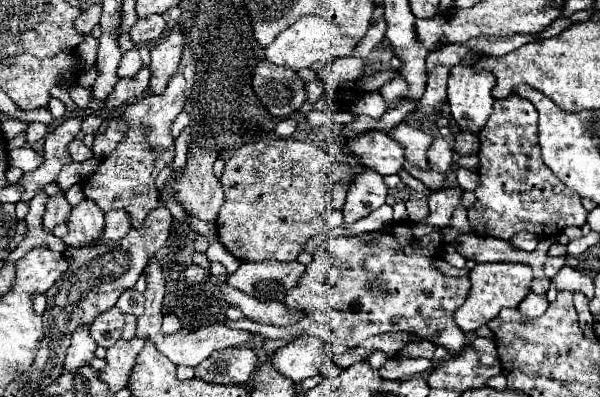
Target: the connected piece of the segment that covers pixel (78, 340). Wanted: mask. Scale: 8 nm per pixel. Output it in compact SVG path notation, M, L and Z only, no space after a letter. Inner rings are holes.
M89 325L79 327L71 337L71 347L67 349L63 371L77 371L79 367L87 365L95 357L97 343L89 337Z

